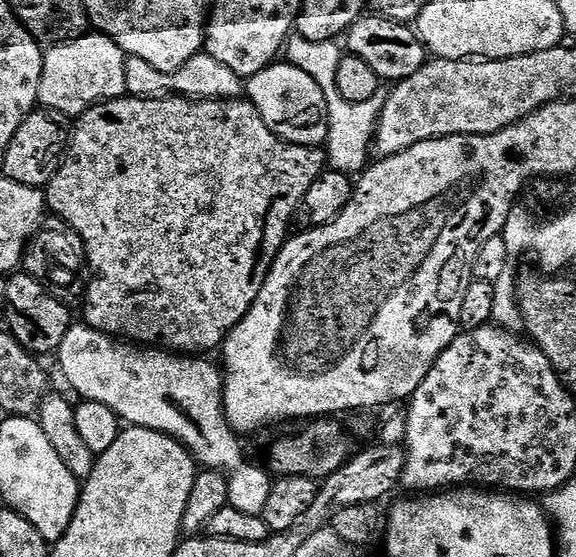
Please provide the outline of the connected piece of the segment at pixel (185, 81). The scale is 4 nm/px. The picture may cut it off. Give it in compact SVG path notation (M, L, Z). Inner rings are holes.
M204 53L196 55L187 61L178 69L162 73L156 71L147 61L126 58L125 72L127 73L126 92L134 99L159 99L162 97L184 97L194 101L204 101L206 99L215 99L218 101L237 101L243 95L243 79L227 65L219 65L215 57Z

